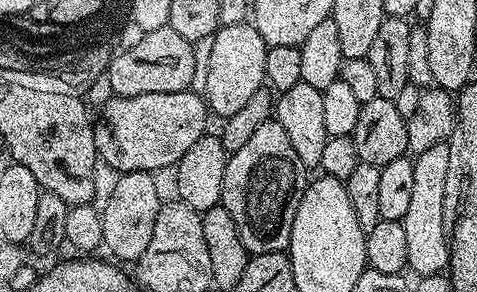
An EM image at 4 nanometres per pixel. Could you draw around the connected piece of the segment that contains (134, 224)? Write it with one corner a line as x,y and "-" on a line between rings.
137,170
127,174
119,173
106,198
106,206
101,207
102,219
104,220
104,240
102,246
119,263
137,263
138,257
148,248
150,239
150,226
156,224
158,207
158,182
153,173
148,170

